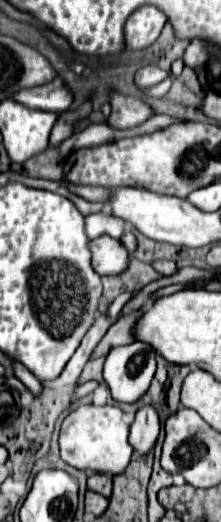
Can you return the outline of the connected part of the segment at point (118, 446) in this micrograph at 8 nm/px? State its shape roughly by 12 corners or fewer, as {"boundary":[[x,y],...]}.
{"boundary":[[81,405],[59,453],[79,471],[117,475],[133,455],[119,407]]}

